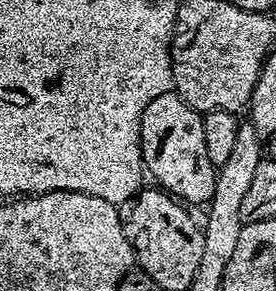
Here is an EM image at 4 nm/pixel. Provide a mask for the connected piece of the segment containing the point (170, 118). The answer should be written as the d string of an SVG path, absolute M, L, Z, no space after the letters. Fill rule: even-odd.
M172 91L165 95L157 95L149 107L143 109L139 120L139 150L143 153L143 167L158 188L168 192L172 197L188 206L210 202L215 190L215 174L217 167L209 163L209 155L205 152L205 130L201 128L203 114L198 113L189 103L185 103L179 94Z

